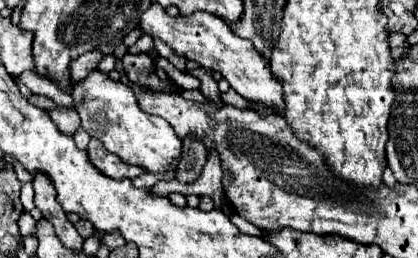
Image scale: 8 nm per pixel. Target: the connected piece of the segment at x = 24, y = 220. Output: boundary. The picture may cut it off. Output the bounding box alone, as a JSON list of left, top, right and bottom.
[18,210,36,236]

